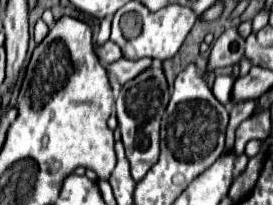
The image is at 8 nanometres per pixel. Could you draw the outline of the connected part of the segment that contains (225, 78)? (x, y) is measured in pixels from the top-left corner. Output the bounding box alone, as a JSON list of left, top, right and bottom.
[213,75,233,105]

